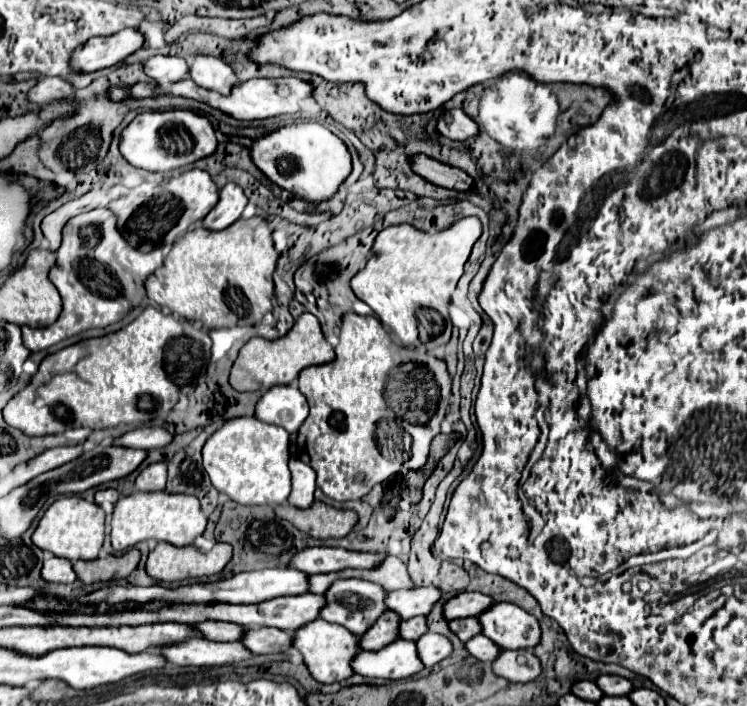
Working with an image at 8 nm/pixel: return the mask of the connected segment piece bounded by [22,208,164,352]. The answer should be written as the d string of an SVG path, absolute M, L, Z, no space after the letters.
M96 208L78 214L64 226L62 244L56 250L56 264L50 268L50 280L62 296L62 312L52 326L28 328L22 326L22 338L28 350L38 352L64 338L70 338L88 328L100 328L120 322L146 296L146 278L162 266L161 248L142 252L132 248L118 230L116 216L106 208Z

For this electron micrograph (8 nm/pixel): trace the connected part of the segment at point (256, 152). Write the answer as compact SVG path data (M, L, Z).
M298 122L282 126L252 140L250 158L256 168L264 172L274 184L310 202L328 200L352 170L350 152L346 144L328 128L316 122Z

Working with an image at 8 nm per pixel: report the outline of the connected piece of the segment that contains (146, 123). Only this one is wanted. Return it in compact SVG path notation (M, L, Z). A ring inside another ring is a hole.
M168 110L168 112L142 112L138 114L120 136L122 158L148 172L168 172L194 164L200 158L210 156L218 146L216 134L208 118L190 110Z

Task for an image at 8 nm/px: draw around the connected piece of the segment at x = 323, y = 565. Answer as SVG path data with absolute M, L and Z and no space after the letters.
M304 548L292 560L290 568L320 574L320 572L336 572L342 568L374 568L382 562L382 556L352 552L344 548Z

